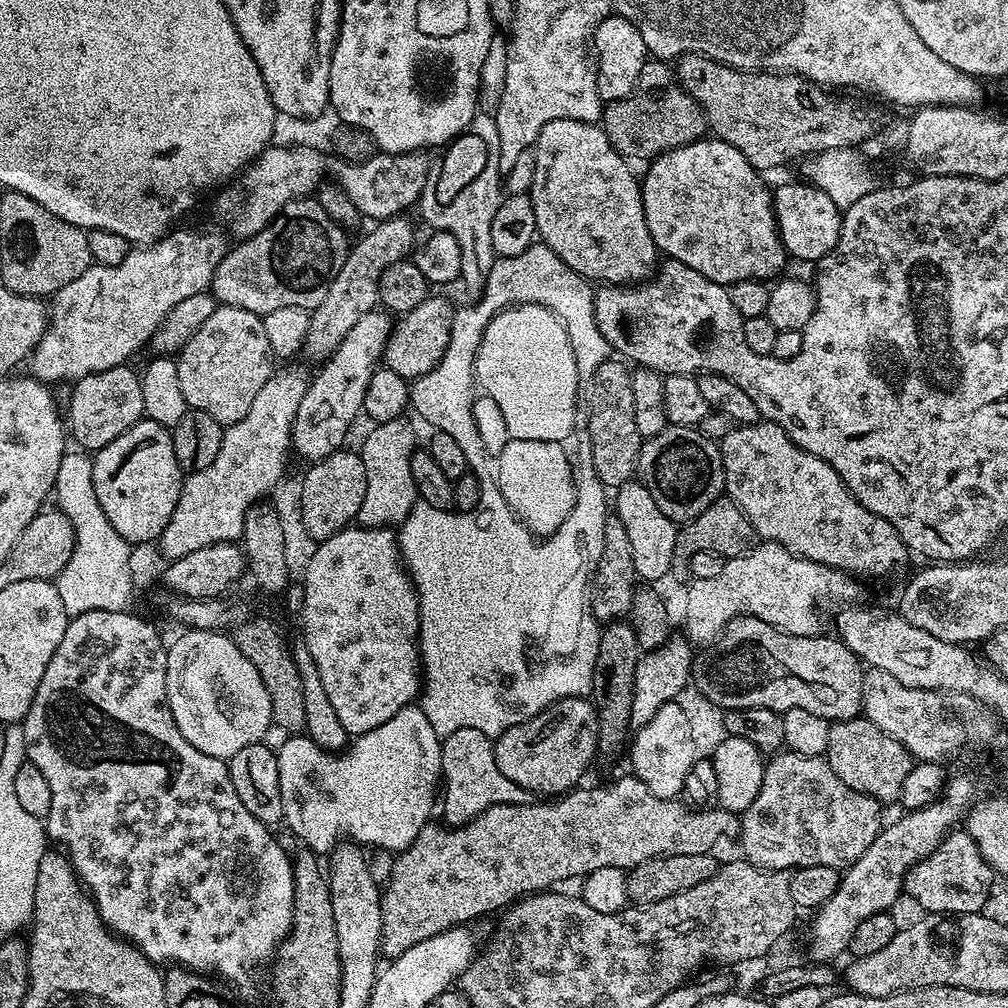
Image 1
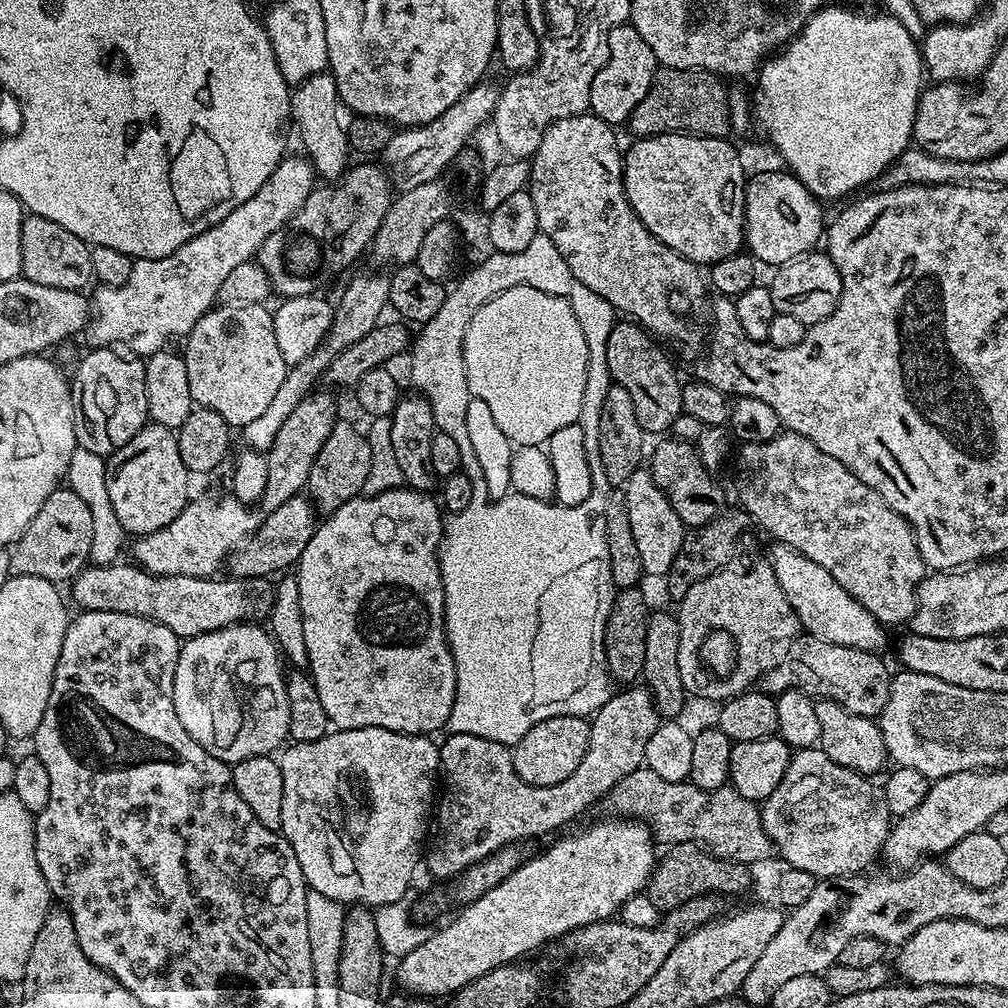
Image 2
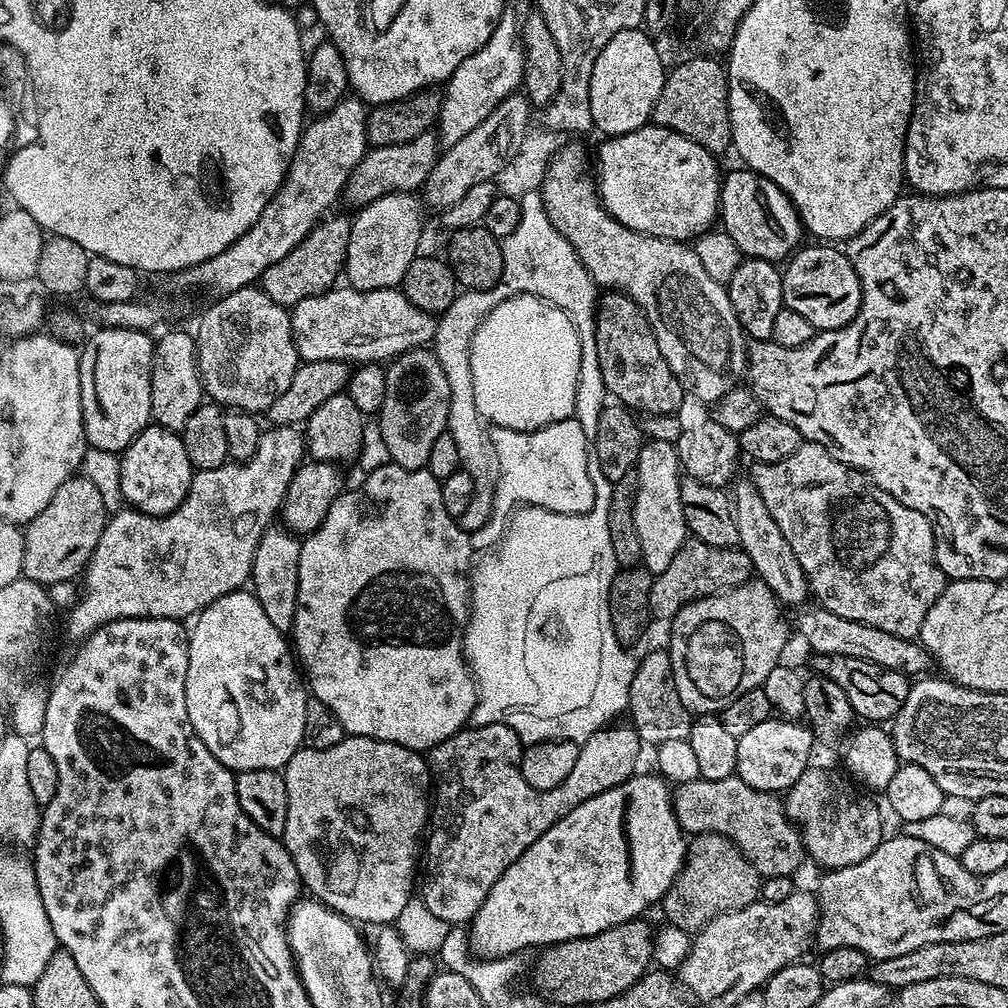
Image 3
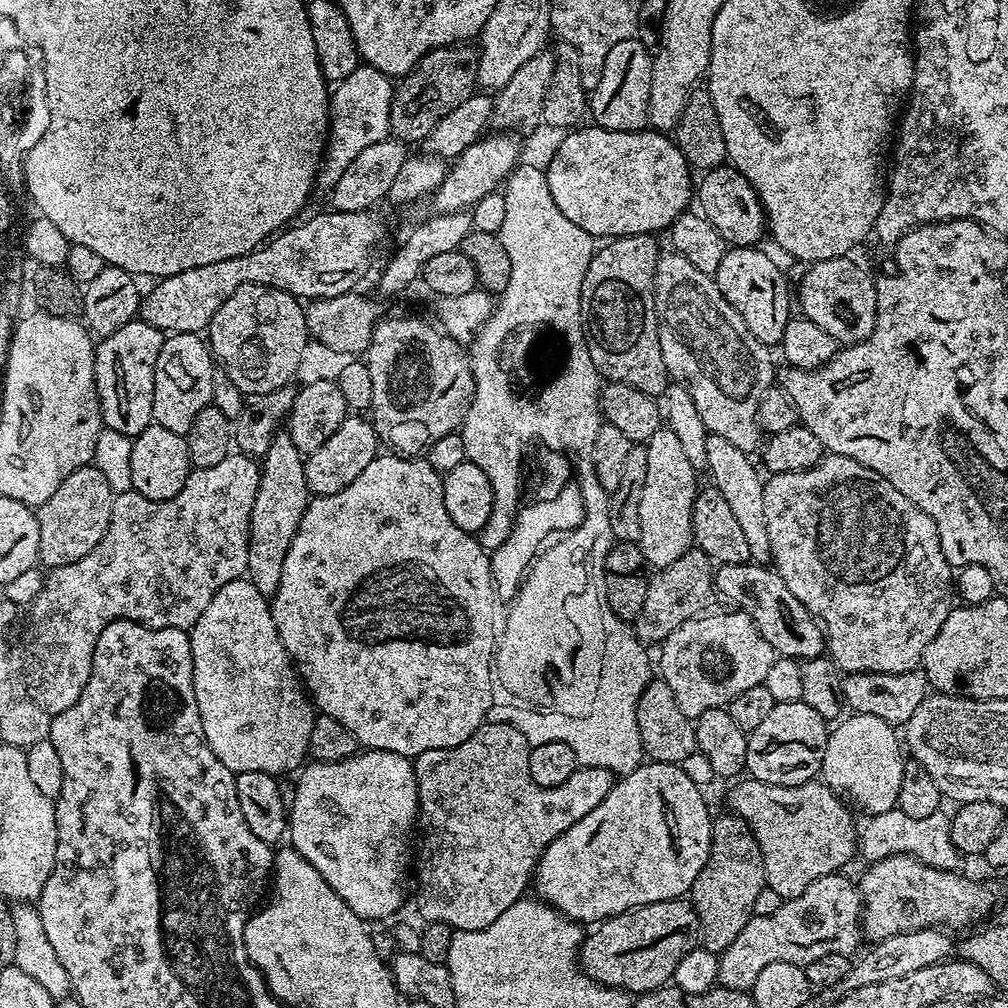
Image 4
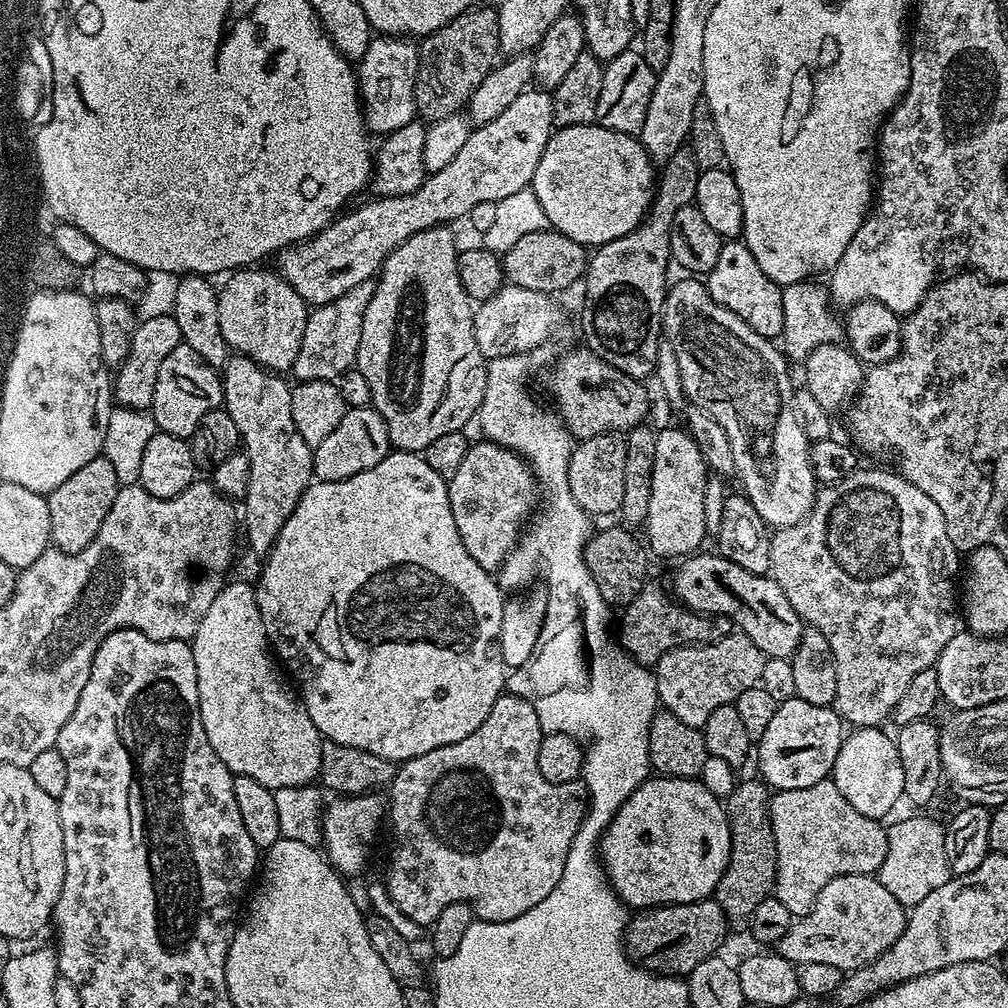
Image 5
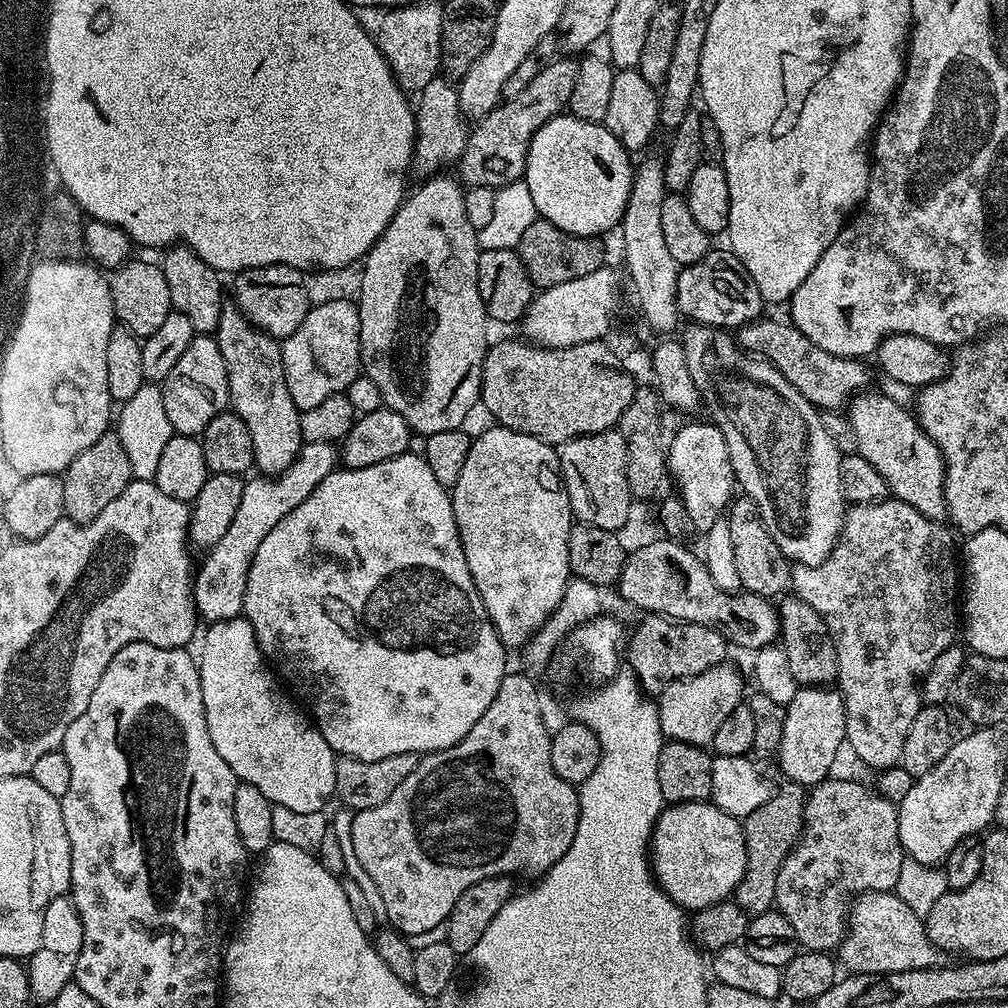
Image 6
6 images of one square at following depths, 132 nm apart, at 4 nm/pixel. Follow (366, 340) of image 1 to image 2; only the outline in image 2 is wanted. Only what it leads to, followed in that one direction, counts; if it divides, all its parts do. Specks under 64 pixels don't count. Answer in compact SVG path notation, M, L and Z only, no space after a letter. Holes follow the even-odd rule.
M313 391L298 407L282 422L282 430L278 430L278 438L274 440L266 455L270 478L266 478L266 490L262 508L265 513L272 512L282 502L301 495L308 487L308 475L310 466L314 466L314 458L318 450L322 450L322 442L330 438L330 430L336 425L338 413L336 413L336 400L328 392Z

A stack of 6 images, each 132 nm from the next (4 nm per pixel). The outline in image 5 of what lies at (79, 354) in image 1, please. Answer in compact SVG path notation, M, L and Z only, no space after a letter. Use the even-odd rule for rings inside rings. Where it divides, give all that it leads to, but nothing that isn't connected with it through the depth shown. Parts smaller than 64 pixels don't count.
M373 35L366 54L358 61L358 87L360 102L364 110L364 123L369 133L387 134L398 130L402 126L413 123L417 119L416 99L416 71L420 65L420 53L417 45L411 39L403 36Z

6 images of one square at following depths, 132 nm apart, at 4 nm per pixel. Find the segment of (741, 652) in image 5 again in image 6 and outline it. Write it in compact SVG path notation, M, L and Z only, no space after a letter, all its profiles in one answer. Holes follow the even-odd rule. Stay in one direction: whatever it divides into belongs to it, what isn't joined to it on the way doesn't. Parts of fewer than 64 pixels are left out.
M728 662L715 664L713 668L702 670L702 674L670 682L658 693L660 731L668 740L711 745L714 734L718 734L718 726L722 726L724 719L730 718L730 710L741 704L746 696L739 674L730 665Z

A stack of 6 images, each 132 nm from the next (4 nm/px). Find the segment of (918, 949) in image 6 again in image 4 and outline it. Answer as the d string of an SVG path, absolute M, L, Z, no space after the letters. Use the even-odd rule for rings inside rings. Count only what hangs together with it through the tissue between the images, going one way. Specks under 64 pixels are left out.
M844 874L823 876L818 878L818 882L810 882L810 886L806 886L798 898L786 900L782 906L778 906L774 914L753 916L746 922L746 926L742 926L738 938L734 938L734 942L730 942L730 946L719 953L718 984L721 988L748 992L754 986L754 978L758 978L758 974L762 974L762 969L770 966L770 962L790 962L803 966L826 954L851 957L860 940L862 941L862 901L859 887L853 881L851 884Z

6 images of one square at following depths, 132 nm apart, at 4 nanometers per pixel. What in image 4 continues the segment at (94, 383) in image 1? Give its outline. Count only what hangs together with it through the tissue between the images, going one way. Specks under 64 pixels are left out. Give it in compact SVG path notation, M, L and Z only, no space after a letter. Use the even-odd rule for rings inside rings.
M137 318L95 345L94 382L103 427L135 438L153 423L154 366L158 362L158 350L164 345L164 337L165 333Z

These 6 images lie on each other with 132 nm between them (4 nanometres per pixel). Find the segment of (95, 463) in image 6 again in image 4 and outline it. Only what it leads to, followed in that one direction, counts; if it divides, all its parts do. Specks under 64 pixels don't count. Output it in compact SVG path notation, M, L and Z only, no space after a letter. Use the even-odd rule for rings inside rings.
M87 464L71 472L62 482L62 486L58 486L58 490L54 490L54 494L50 494L50 498L46 498L46 502L42 502L35 509L38 518L39 563L45 569L51 570L58 566L70 566L70 562L86 558L86 554L90 554L90 550L94 550L94 546L102 542L102 534L106 534L106 526L110 526L113 499L114 493L110 490L102 470L98 470L95 464Z

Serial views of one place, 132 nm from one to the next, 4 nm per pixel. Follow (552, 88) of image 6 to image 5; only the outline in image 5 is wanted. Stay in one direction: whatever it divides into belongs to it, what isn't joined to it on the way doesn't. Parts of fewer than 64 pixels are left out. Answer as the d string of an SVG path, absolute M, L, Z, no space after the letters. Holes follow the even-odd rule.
M529 87L494 122L473 127L454 162L425 175L424 185L418 190L405 196L371 198L353 212L337 215L309 240L275 253L275 271L298 290L309 306L334 302L346 290L354 290L358 282L373 279L384 265L384 259L398 250L406 238L427 228L447 225L452 222L448 220L459 216L467 217L478 202L497 204L502 198L510 198L510 194L529 187L553 131L551 95L539 87Z

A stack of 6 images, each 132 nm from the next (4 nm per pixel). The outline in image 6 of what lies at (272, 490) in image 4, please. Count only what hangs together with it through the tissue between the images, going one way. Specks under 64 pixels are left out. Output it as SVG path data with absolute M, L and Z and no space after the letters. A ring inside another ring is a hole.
M232 302L225 303L222 318L218 318L214 339L218 342L218 350L222 350L222 362L226 362L231 411L236 412L238 418L242 418L242 422L246 422L246 430L250 430L250 442L254 442L255 471L270 477L280 476L296 461L300 446L304 443L300 429L301 411L294 406L294 398L290 398L290 390L286 390L281 341L252 325Z

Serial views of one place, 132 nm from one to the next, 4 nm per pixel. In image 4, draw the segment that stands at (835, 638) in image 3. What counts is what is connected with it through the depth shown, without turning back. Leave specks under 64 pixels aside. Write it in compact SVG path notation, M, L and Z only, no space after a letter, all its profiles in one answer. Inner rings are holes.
M749 562L746 564L722 564L714 572L714 588L758 626L762 638L770 642L777 656L788 656L801 662L823 656L826 652L826 633L816 617L790 594L786 582L771 567Z

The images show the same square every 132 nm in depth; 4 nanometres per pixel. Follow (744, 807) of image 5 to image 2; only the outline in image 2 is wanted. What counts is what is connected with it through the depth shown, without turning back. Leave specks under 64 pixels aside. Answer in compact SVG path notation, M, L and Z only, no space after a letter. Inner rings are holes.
M673 844L667 849L668 852L659 857L656 861L656 868L652 872L651 878L648 880L646 894L650 898L650 902L654 902L654 906L658 906L661 913L667 914L673 912L678 906L682 906L686 902L696 900L700 896L710 896L713 898L721 898L720 896L736 896L739 892L744 892L751 882L752 876L749 865L735 864L732 860L723 860L715 856L713 852L705 850L698 844Z

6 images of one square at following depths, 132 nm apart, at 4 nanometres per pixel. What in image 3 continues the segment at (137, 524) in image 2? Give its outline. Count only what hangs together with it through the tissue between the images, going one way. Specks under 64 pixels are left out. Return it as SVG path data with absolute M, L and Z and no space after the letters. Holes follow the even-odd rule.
M155 422L149 423L120 456L124 503L151 516L169 516L190 490L194 469L186 454L183 435Z

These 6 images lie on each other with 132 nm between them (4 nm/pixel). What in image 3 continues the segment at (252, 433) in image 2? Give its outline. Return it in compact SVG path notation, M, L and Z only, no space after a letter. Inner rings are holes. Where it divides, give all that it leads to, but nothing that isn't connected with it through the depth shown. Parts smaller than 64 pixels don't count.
M391 192L359 209L352 216L350 246L346 246L343 275L347 283L360 292L379 288L400 288L410 262L421 251L420 235L424 232L425 205L419 195Z

